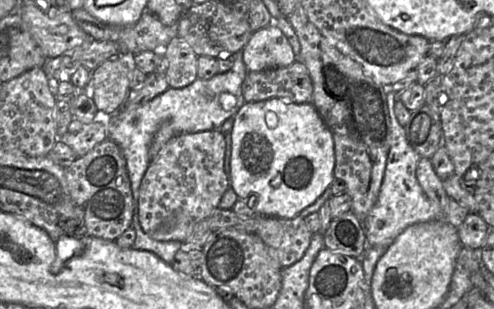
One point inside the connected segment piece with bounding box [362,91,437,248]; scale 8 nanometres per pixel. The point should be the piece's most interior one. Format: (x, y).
(401, 202)

